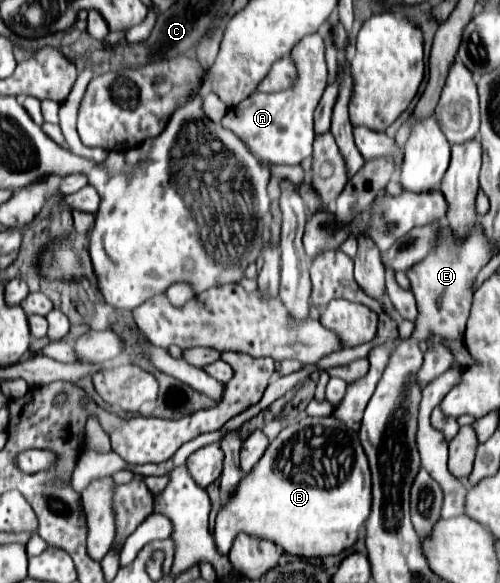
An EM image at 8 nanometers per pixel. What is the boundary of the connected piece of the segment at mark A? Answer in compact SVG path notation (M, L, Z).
M318 33L304 37L290 53L298 67L298 83L282 93L254 93L244 99L240 105L232 107L222 125L234 131L246 147L262 161L270 165L298 165L302 159L312 155L314 141L314 125L312 115L324 93L328 69L324 59L324 41Z

